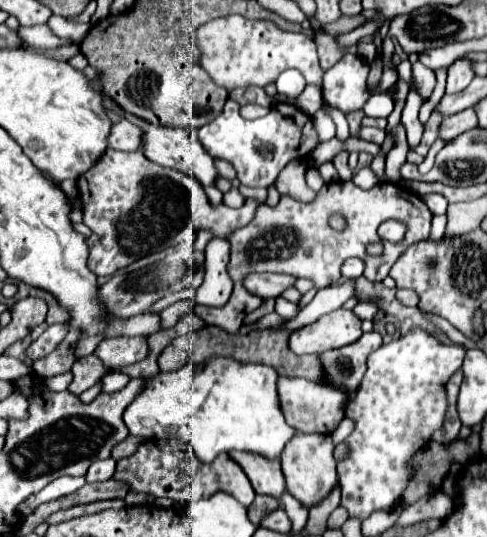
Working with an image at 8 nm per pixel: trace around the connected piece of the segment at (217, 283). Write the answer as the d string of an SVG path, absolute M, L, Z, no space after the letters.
M211 239L209 245L205 247L205 281L197 289L195 301L199 305L209 305L209 307L221 307L227 303L231 291L233 291L233 281L227 275L227 265L229 265L229 255L231 255L231 245L223 239Z

